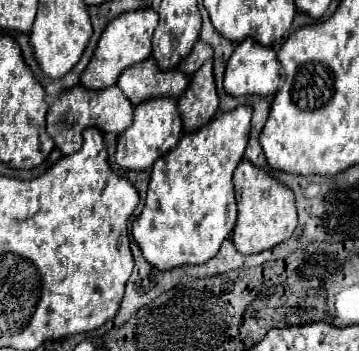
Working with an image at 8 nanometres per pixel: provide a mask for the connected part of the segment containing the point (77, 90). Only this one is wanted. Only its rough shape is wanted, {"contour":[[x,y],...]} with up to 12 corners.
{"contour":[[74,85],[50,105],[48,135],[62,155],[82,131],[120,135],[132,103],[116,85]]}

